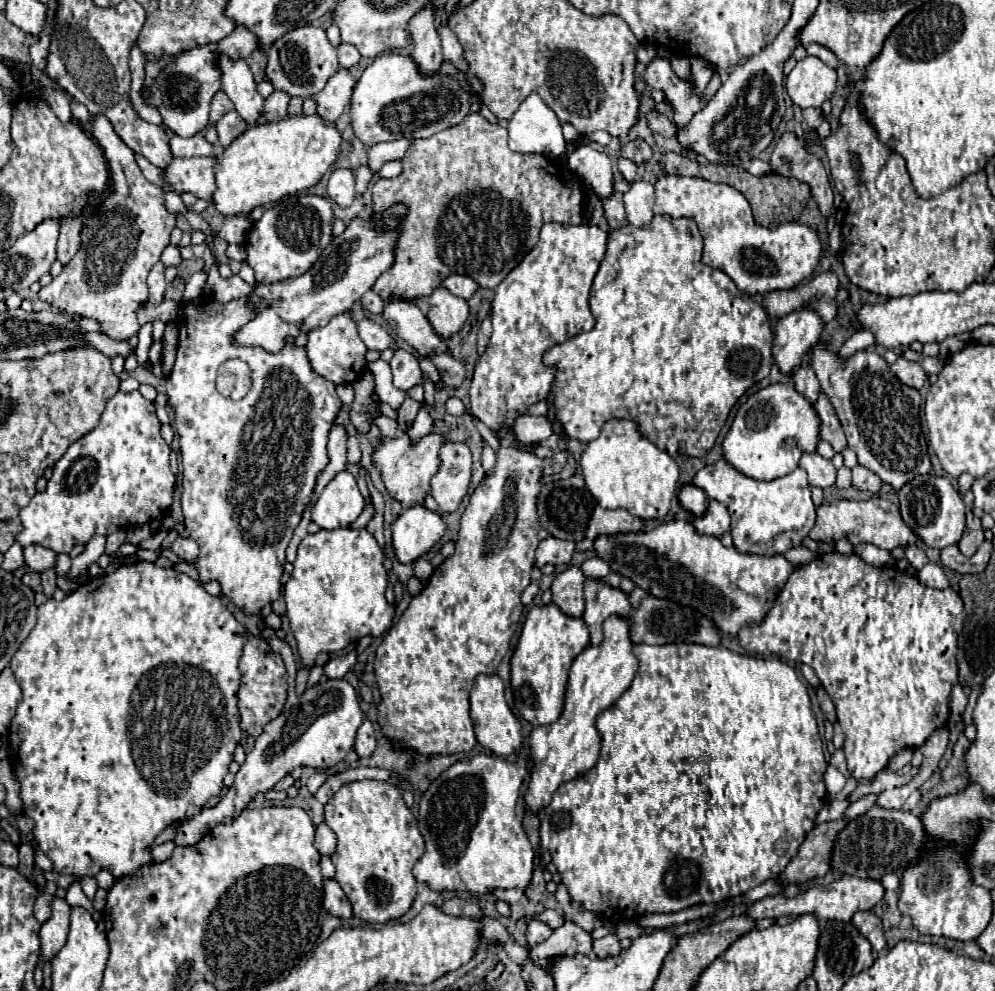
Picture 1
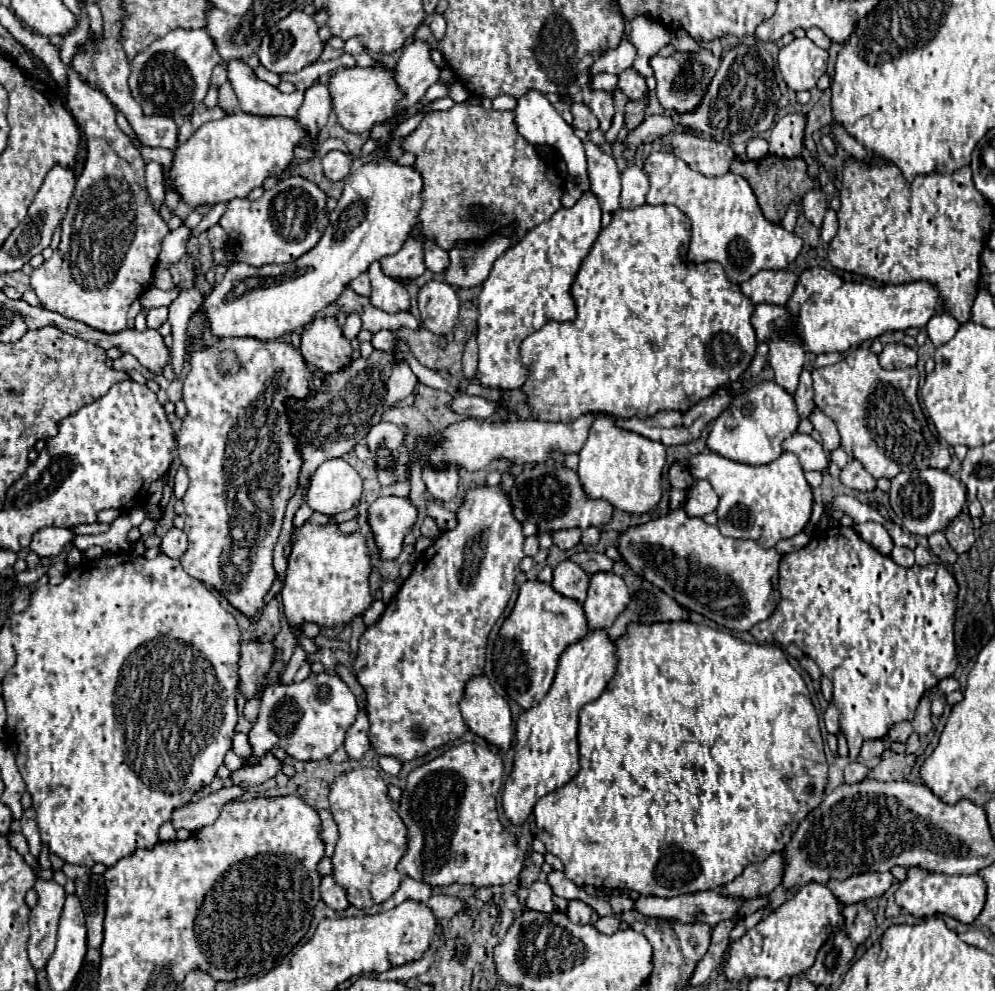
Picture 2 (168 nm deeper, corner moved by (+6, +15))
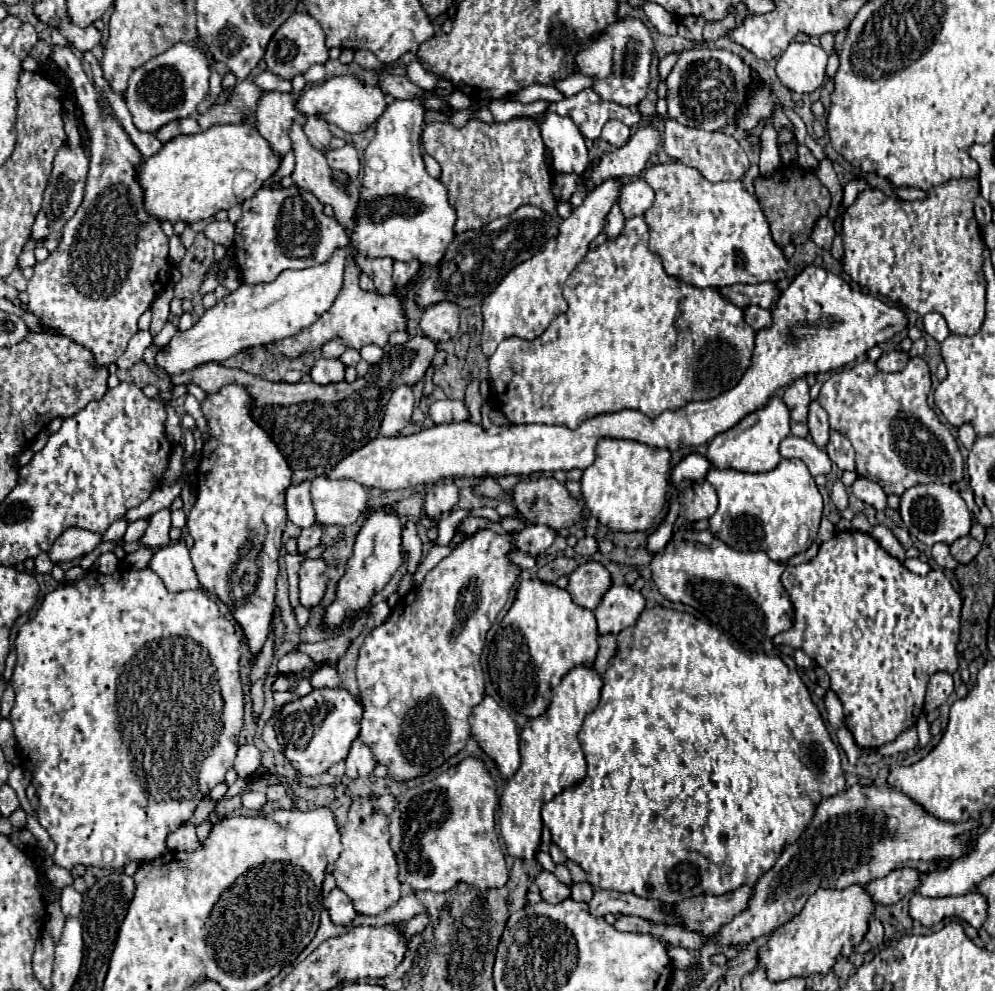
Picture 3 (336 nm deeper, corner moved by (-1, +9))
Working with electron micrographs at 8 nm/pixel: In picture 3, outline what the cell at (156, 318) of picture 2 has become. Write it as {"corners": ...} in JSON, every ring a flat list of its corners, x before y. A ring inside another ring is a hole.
{"corners":[[166,322,166,326,154,336,154,344,156,344,156,346,166,346,174,334,176,334,174,324,172,324,172,322]]}

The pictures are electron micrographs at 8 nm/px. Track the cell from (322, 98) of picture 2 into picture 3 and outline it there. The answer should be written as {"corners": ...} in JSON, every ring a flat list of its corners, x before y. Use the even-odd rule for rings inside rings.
{"corners":[[306,118,304,132,316,150,322,150,322,152,328,150,330,140,332,140,332,134,328,130,328,122,324,122,322,118]]}

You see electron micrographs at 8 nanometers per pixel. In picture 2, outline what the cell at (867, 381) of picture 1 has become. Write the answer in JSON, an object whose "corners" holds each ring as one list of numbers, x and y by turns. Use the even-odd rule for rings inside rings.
{"corners":[[859,346,851,348,843,362,825,368,813,368,811,374,815,404,837,424,845,452,857,458,875,478,895,478,899,472,923,468,945,470,951,462,949,448,933,438,927,418,919,408,917,368,905,368,901,372,885,370,871,348]]}

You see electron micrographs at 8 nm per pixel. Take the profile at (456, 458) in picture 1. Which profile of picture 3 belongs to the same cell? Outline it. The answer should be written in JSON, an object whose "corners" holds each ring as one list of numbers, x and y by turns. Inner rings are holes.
{"corners":[[438,482,436,486,430,486,426,490,426,502,424,512,430,520,436,520,442,512,448,512,458,502,458,486,450,482]]}

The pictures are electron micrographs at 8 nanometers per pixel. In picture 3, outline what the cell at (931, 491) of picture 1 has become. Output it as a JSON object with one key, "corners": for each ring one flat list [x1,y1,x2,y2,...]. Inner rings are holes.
{"corners":[[928,484,928,486,912,486,900,498,900,516,912,538,918,538,928,548,936,542,952,544,954,540,966,536,972,526,972,514,966,502,960,498,958,488,948,484]]}

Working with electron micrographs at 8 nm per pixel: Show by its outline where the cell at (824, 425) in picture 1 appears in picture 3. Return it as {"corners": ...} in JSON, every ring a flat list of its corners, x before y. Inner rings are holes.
{"corners":[[832,430,826,452,840,470,854,470,854,448,846,436]]}

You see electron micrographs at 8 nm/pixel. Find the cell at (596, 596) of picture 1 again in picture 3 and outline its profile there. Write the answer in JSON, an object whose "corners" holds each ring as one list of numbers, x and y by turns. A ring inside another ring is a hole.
{"corners":[[612,586,594,610,600,634,618,634,632,626,646,606,644,596,630,586]]}

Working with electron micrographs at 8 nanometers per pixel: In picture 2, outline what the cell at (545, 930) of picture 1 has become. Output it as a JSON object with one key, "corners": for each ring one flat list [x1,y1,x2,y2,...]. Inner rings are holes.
{"corners":[[535,882,531,888,529,888,529,896,525,900,525,908,527,910,535,910,535,912,553,912,555,906,551,902,551,888,549,884,545,882]]}

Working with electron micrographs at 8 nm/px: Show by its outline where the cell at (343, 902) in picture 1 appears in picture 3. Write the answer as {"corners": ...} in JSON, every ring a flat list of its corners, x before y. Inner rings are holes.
{"corners":[[334,888,324,898,324,906,330,912,330,920,334,924,338,924,338,926,350,926,352,920,354,920,354,916,356,916,352,900,340,888]]}

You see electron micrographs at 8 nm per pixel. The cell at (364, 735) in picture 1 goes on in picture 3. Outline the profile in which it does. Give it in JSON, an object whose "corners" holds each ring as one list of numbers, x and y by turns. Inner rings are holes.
{"corners":[[354,740,350,754,346,758,346,776,348,778,368,776,368,774,372,774,374,766,376,766,376,760,374,760,372,750,364,742]]}

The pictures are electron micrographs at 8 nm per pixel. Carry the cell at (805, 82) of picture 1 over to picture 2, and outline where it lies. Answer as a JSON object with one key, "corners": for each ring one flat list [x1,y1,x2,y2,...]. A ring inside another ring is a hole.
{"corners":[[795,38,779,50,777,66,791,90,811,90,827,72,827,50,817,48,809,38]]}

